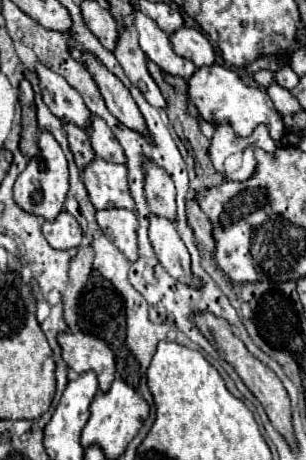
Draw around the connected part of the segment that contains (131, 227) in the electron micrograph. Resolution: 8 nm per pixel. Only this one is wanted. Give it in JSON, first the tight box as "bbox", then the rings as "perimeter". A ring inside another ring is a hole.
{"bbox":[97,209,139,261],"perimeter":[[[129,209],[97,211],[97,223],[103,229],[103,233],[107,235],[107,239],[111,239],[115,243],[115,247],[129,261],[139,259],[139,253],[137,253],[139,221],[137,221],[137,215],[133,211],[129,211]]]}

